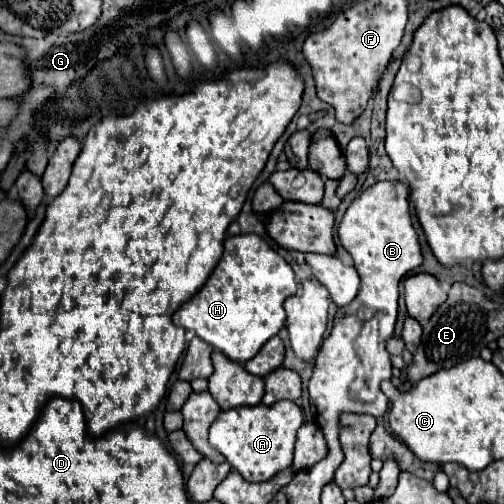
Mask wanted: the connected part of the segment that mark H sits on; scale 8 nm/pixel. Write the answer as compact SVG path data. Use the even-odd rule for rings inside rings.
M255 234L227 236L223 246L225 246L223 256L215 270L211 272L211 276L207 278L205 286L173 314L173 322L185 330L193 330L201 340L211 344L215 350L221 350L233 362L243 364L249 358L253 358L259 352L259 348L283 328L285 324L283 302L297 292L297 282L291 266L265 240L261 240Z

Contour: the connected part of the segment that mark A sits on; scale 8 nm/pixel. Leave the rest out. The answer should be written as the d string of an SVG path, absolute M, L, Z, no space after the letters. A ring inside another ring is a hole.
M279 400L271 406L239 406L221 412L209 428L209 444L219 450L225 460L249 482L263 482L289 468L293 462L293 444L303 424L303 412L295 402Z

